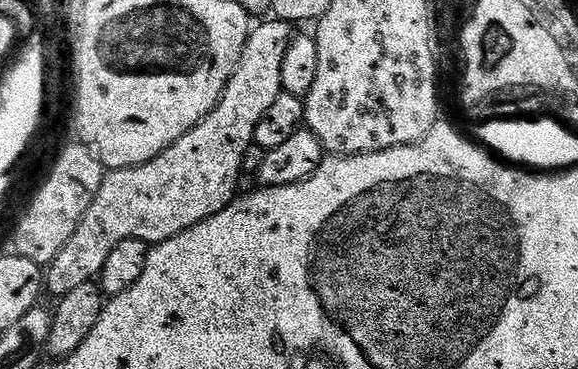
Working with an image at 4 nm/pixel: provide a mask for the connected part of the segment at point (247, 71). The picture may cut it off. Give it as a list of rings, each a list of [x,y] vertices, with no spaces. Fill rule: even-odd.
[[[267,19],[250,30],[247,35],[247,46],[243,58],[229,79],[223,96],[215,110],[200,125],[195,126],[175,145],[170,145],[162,155],[148,165],[137,169],[120,169],[112,172],[97,191],[85,219],[77,227],[77,231],[69,239],[54,261],[45,269],[45,289],[55,299],[69,295],[71,291],[83,284],[92,284],[102,274],[109,255],[122,242],[138,241],[140,244],[154,247],[162,245],[171,238],[178,237],[203,221],[216,217],[232,204],[235,188],[239,185],[239,173],[244,172],[243,160],[252,152],[257,123],[265,119],[265,111],[273,107],[273,103],[283,93],[281,83],[281,63],[285,63],[285,55],[293,40],[293,33],[284,22],[278,19]]]

